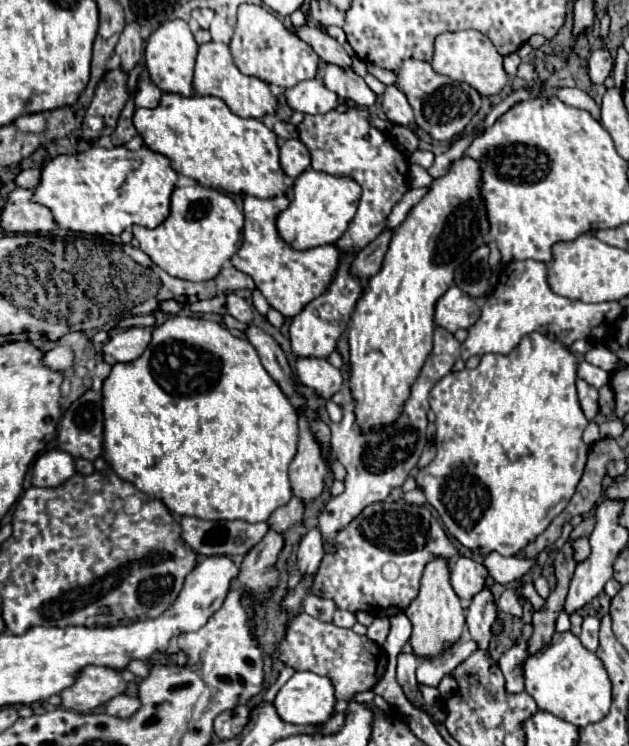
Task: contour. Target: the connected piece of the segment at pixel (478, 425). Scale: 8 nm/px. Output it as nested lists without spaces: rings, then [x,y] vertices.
[[[531,332],[509,354],[485,354],[477,368],[451,372],[433,386],[429,402],[437,416],[437,456],[415,480],[463,546],[481,554],[495,550],[501,556],[515,556],[565,510],[581,480],[589,450],[581,440],[589,422],[579,406],[575,380],[577,358],[571,348],[541,332]]]

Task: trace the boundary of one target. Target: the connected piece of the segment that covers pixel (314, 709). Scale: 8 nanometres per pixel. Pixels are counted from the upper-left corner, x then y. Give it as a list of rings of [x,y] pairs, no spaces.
[[[295,672],[277,692],[273,706],[283,722],[323,724],[335,706],[333,684],[313,672]]]

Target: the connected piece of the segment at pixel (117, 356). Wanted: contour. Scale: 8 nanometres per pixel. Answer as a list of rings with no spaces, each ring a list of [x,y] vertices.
[[[139,326],[117,332],[115,336],[109,338],[107,346],[103,344],[103,358],[109,364],[133,362],[143,354],[145,346],[149,344],[149,338],[151,338],[151,330]]]

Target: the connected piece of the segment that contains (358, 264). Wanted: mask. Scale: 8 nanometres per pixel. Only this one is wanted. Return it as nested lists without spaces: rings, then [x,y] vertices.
[[[383,230],[369,246],[365,246],[357,254],[357,258],[355,258],[353,266],[351,266],[353,274],[357,274],[359,278],[371,278],[371,276],[375,276],[381,270],[383,256],[385,256],[385,252],[389,248],[391,236],[393,236],[393,230]]]

